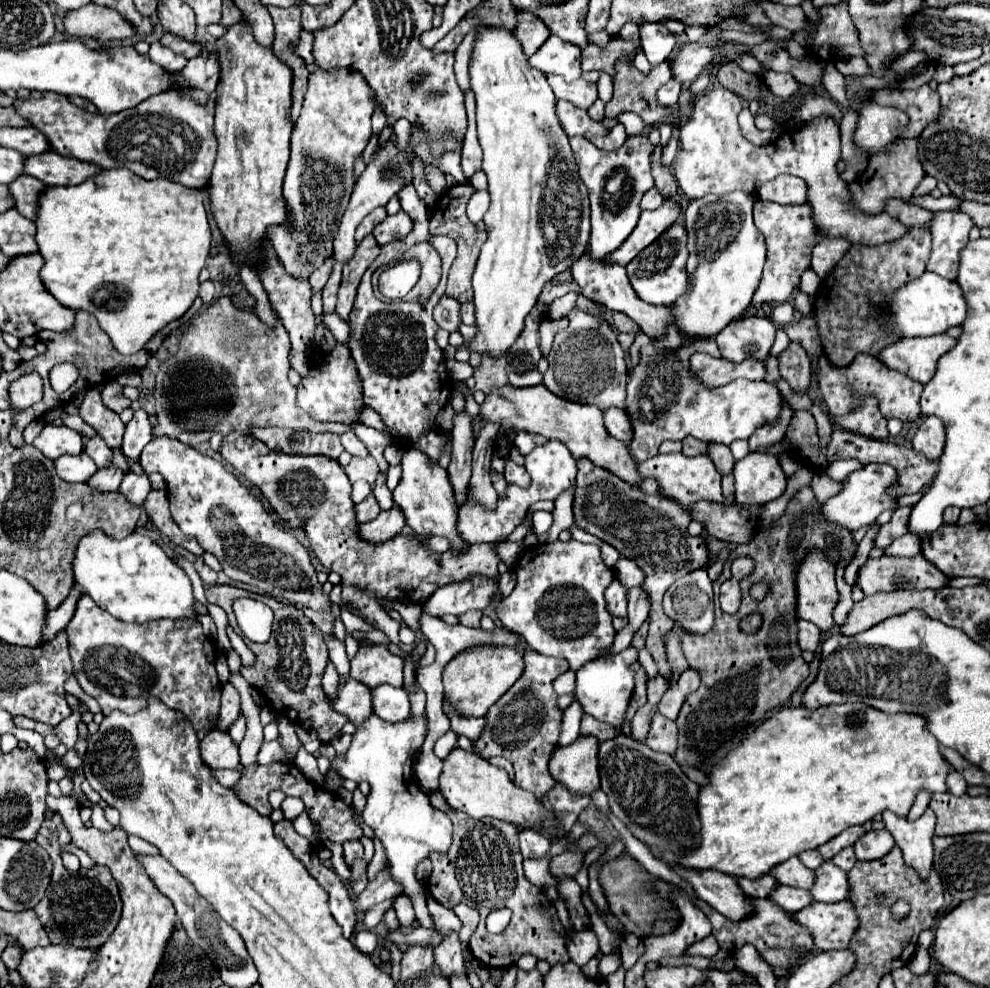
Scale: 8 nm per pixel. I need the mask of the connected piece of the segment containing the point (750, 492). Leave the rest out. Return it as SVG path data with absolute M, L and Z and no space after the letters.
M751 451L735 463L735 503L765 505L785 493L787 477L775 455Z

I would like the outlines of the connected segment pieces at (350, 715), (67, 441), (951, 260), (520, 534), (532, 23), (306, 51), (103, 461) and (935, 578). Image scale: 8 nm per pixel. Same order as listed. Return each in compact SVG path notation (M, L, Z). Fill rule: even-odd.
M339 679L335 697L329 697L331 707L337 713L343 713L353 725L363 723L367 715L371 715L371 693L363 683L357 683L355 679Z
M45 425L33 445L49 459L57 459L61 455L79 455L83 451L81 435L65 425Z
M939 211L931 225L933 235L933 253L927 263L927 269L939 273L945 279L957 279L959 269L959 251L967 245L967 235L973 227L971 217L955 211Z
M530 510L525 518L525 520L518 525L515 530L509 535L508 540L511 542L520 543L526 536L527 532L530 531L530 525L533 524L533 510Z
M519 13L519 27L513 31L515 37L523 43L523 51L531 57L551 35L547 25L533 13Z
M301 31L299 33L299 41L295 43L295 49L293 49L299 57L303 57L307 63L315 63L311 59L311 33L309 31Z
M95 435L95 437L91 437L91 439L87 441L87 445L85 445L85 453L87 453L99 467L107 467L107 465L111 465L113 451L107 447L107 443L105 443L99 435Z
M921 553L915 557L887 557L881 555L877 559L867 559L867 563L859 569L857 585L863 589L865 595L875 595L875 593L887 593L887 591L897 591L897 589L941 589L947 587L947 577L943 571L939 571L935 565L931 565Z

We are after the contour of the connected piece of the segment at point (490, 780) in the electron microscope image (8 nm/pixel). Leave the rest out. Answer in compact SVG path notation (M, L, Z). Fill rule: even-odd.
M455 747L449 753L449 757L443 761L443 775L439 781L439 791L443 793L443 797L455 811L463 811L473 819L493 817L499 821L507 821L515 827L527 827L527 829L535 827L535 829L539 829L539 833L543 833L551 841L553 841L553 835L557 835L555 827L557 827L559 819L555 817L553 811L547 811L543 807L543 803L539 799L535 799L535 795L531 791L517 787L509 779L505 769L495 767L489 761L479 759L475 753L463 751L459 747Z

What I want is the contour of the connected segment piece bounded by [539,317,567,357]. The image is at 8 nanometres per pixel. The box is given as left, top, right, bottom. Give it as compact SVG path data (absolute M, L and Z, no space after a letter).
M561 317L557 321L549 321L549 319L543 319L541 323L541 353L543 357L547 357L547 351L551 351L551 339L555 337L555 331L559 331L559 327L567 327L567 319Z

